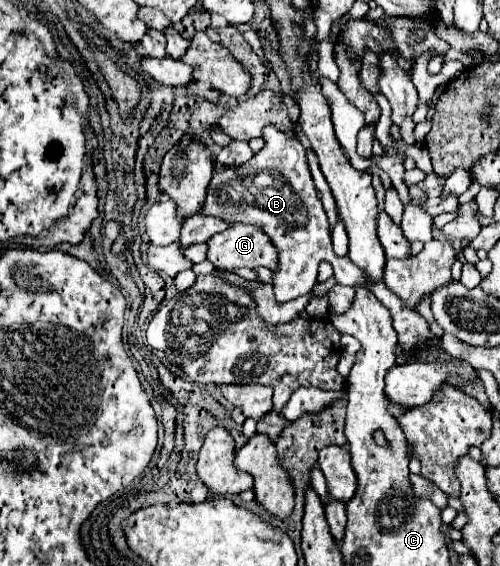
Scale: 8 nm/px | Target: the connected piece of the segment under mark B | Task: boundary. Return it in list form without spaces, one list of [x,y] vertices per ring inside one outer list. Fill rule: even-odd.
[[[268,125],[268,129],[264,131],[264,141],[266,147],[256,153],[246,165],[214,171],[202,213],[220,217],[230,223],[254,223],[262,231],[266,231],[266,235],[274,241],[280,257],[280,267],[278,271],[274,271],[276,301],[284,303],[310,293],[316,283],[318,265],[322,261],[328,261],[332,263],[338,283],[350,287],[366,287],[382,301],[382,305],[390,309],[394,331],[398,335],[398,345],[406,353],[418,357],[416,353],[426,345],[426,341],[438,343],[438,337],[430,331],[428,321],[418,311],[406,307],[400,297],[394,297],[384,281],[370,281],[370,277],[362,269],[354,267],[348,257],[338,257],[332,251],[328,219],[318,199],[318,191],[314,187],[300,139],[286,137],[286,133],[278,133],[278,129],[272,129],[272,125]]]

